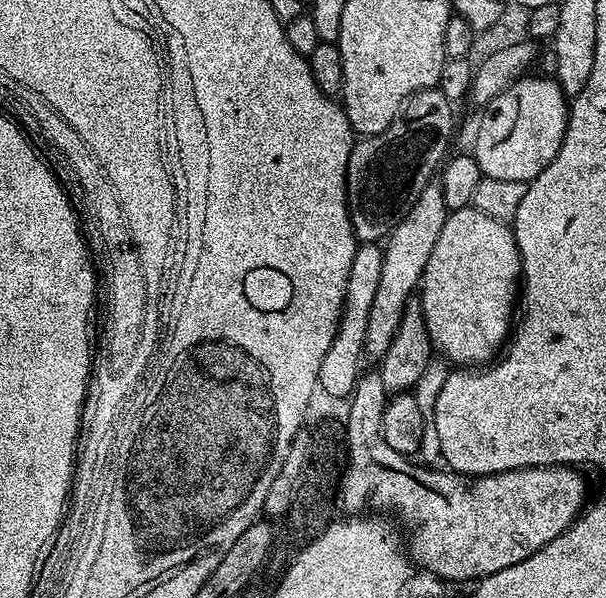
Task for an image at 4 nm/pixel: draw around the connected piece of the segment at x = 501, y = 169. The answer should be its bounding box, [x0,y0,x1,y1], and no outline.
[470,77,569,182]

